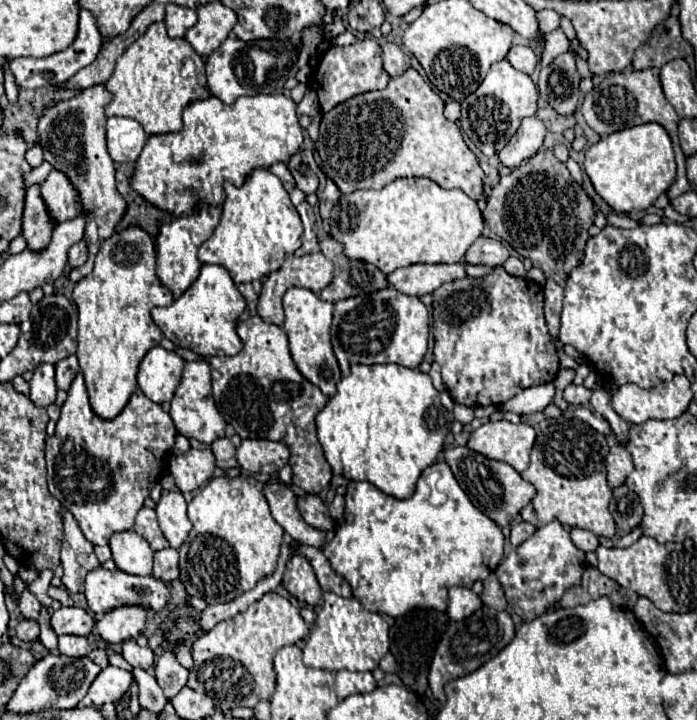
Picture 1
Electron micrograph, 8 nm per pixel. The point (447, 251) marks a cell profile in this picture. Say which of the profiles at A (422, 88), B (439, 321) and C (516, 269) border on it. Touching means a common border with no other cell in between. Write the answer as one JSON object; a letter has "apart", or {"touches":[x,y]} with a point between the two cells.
{"A":{"touches":[416,177]},"B":"apart","C":"apart"}

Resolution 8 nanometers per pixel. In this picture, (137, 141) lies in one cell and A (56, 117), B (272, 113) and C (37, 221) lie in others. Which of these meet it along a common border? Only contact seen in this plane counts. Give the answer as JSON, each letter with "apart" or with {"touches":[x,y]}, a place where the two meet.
{"A":{"touches":[106,144]},"B":{"touches":[142,150]},"C":"apart"}

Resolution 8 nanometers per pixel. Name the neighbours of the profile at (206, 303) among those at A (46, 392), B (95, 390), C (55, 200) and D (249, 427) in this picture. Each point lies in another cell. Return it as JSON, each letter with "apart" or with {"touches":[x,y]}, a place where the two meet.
{"A":"apart","B":{"touches":[154,320]},"C":"apart","D":{"touches":[239,336]}}

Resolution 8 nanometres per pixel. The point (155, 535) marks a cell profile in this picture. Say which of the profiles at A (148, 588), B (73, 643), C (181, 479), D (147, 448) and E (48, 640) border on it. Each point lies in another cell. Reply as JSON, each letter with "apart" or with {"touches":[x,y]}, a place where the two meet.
{"A":"apart","B":"apart","C":"apart","D":{"touches":[136,516]},"E":"apart"}

